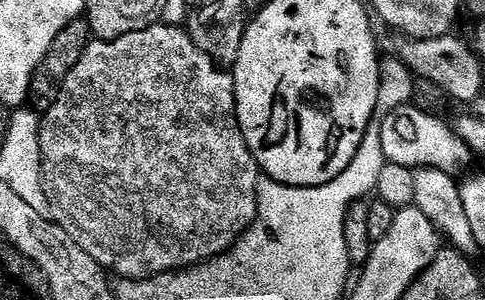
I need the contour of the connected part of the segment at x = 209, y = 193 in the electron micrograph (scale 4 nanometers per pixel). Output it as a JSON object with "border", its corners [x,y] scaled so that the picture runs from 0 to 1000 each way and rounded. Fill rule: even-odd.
{"border":[[[311,77],[299,97],[247,117],[229,137],[188,133],[128,273],[120,327],[93,367],[78,460],[87,507],[82,607],[95,683],[103,693],[101,733],[126,760],[136,790],[177,840],[200,887],[235,907],[260,937],[299,937],[303,923],[328,923],[334,910],[365,910],[369,897],[388,897],[394,883],[412,883],[437,857],[452,857],[505,777],[524,730],[536,567],[507,467],[499,460],[499,433],[491,427],[482,373],[482,260],[468,233],[464,243],[439,190],[402,157],[381,93]]]}

